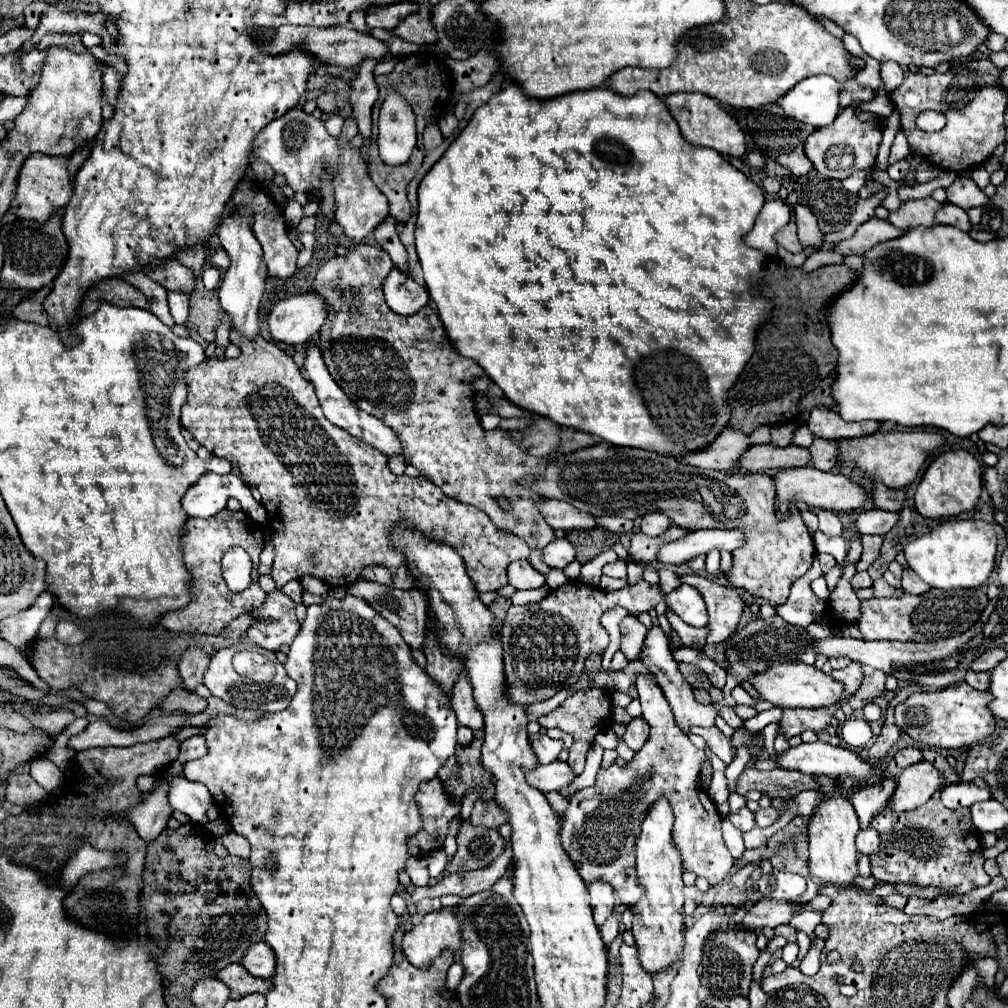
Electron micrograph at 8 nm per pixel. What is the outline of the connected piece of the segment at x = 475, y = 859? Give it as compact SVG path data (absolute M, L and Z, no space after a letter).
M470 820L462 822L456 840L458 852L452 864L446 866L446 874L486 868L504 850L504 840L496 828L472 826Z

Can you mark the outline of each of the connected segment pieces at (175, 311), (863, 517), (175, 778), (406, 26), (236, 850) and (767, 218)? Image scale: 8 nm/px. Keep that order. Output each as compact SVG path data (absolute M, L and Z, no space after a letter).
M168 292L168 305L176 324L185 324L188 318L188 296L182 292Z
M866 510L858 514L856 520L856 528L860 534L888 534L892 530L892 526L898 522L898 514L896 512L886 512L886 510Z
M170 774L170 794L168 802L174 810L184 812L192 822L206 824L208 822L208 808L214 804L208 788L200 782L190 782L180 774Z
M418 10L414 14L408 14L394 30L394 36L412 42L412 44L434 44L436 42L436 32L430 24L430 10Z
M228 832L228 834L222 834L218 838L224 848L234 854L234 856L240 856L240 858L248 858L250 856L250 848L248 848L248 840L244 840L244 836L236 834L236 832Z
M770 198L762 212L756 218L756 224L752 228L752 232L746 236L746 244L758 250L764 250L764 254L768 256L776 256L776 242L774 242L774 234L790 220L790 206L780 200L780 198Z

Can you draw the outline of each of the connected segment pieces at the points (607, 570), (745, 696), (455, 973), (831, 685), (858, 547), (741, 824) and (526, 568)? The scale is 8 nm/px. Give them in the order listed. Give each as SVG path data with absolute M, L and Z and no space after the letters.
M616 560L612 564L604 566L604 574L610 578L626 578L626 562L624 560Z
M736 686L732 692L732 697L735 699L737 705L747 705L752 706L756 699L749 696L749 694L742 688L742 686Z
M456 960L456 962L452 964L452 968L448 970L448 980L446 980L446 984L448 984L448 988L452 988L452 990L456 990L456 988L458 988L458 984L462 982L462 976L464 976L464 968L462 968L462 964L460 964L460 960Z
M802 662L776 664L752 676L750 684L758 692L758 698L768 700L780 708L822 708L822 706L832 706L836 704L836 700L840 702L844 698L844 684L836 682L832 676L824 674L816 666L808 666Z
M854 536L850 540L850 550L848 550L848 556L846 556L846 564L848 562L858 562L860 554L862 554L862 542L860 542L860 536Z
M742 808L742 810L738 810L738 812L730 812L728 818L730 818L730 822L732 822L736 828L740 828L742 832L748 832L748 830L752 830L752 828L756 826L754 814L752 814L748 808Z
M516 560L508 566L508 584L516 590L530 590L540 588L544 584L546 576L542 576L538 570L530 566L528 560Z

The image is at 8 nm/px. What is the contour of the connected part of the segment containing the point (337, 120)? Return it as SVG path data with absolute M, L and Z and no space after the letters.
M332 115L326 121L326 129L328 133L334 137L338 137L342 130L344 119L340 115Z

